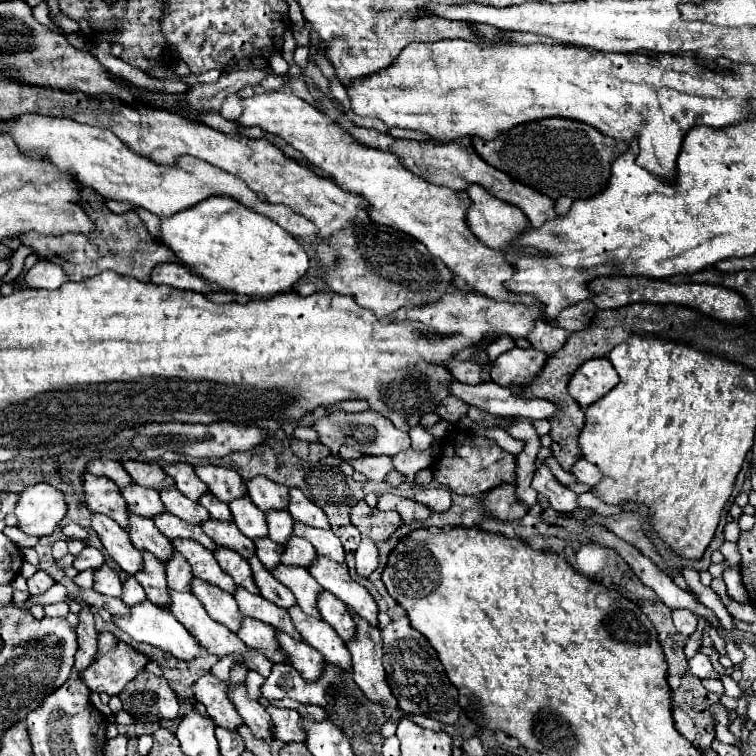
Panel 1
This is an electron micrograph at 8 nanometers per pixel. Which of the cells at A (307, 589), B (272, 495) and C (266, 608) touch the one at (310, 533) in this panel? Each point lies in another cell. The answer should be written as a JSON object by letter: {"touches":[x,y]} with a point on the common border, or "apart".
{"A":"apart","B":"apart","C":"apart"}

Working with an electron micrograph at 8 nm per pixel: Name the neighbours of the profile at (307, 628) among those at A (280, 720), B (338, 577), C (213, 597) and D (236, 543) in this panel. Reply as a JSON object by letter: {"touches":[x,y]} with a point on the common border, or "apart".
{"A":"apart","B":"apart","C":"apart","D":"apart"}

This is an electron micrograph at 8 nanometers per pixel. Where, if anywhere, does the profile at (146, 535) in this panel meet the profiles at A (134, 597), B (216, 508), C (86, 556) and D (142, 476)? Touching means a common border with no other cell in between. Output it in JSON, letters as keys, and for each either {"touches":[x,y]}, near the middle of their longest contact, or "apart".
{"A":"apart","B":"apart","C":"apart","D":"apart"}

